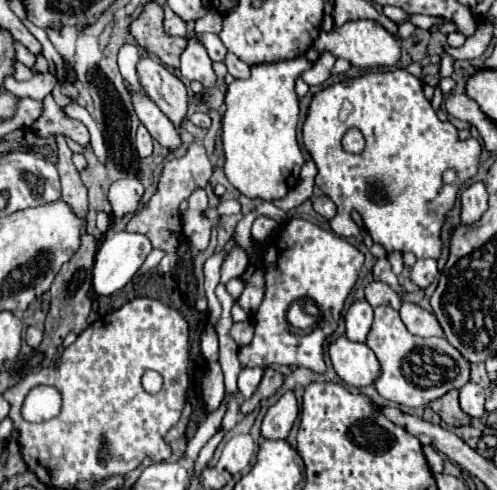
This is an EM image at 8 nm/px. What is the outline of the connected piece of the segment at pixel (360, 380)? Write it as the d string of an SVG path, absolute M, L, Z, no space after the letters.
M338 337L328 345L328 353L336 375L350 387L372 385L378 375L376 355L366 343L350 341L348 337Z

